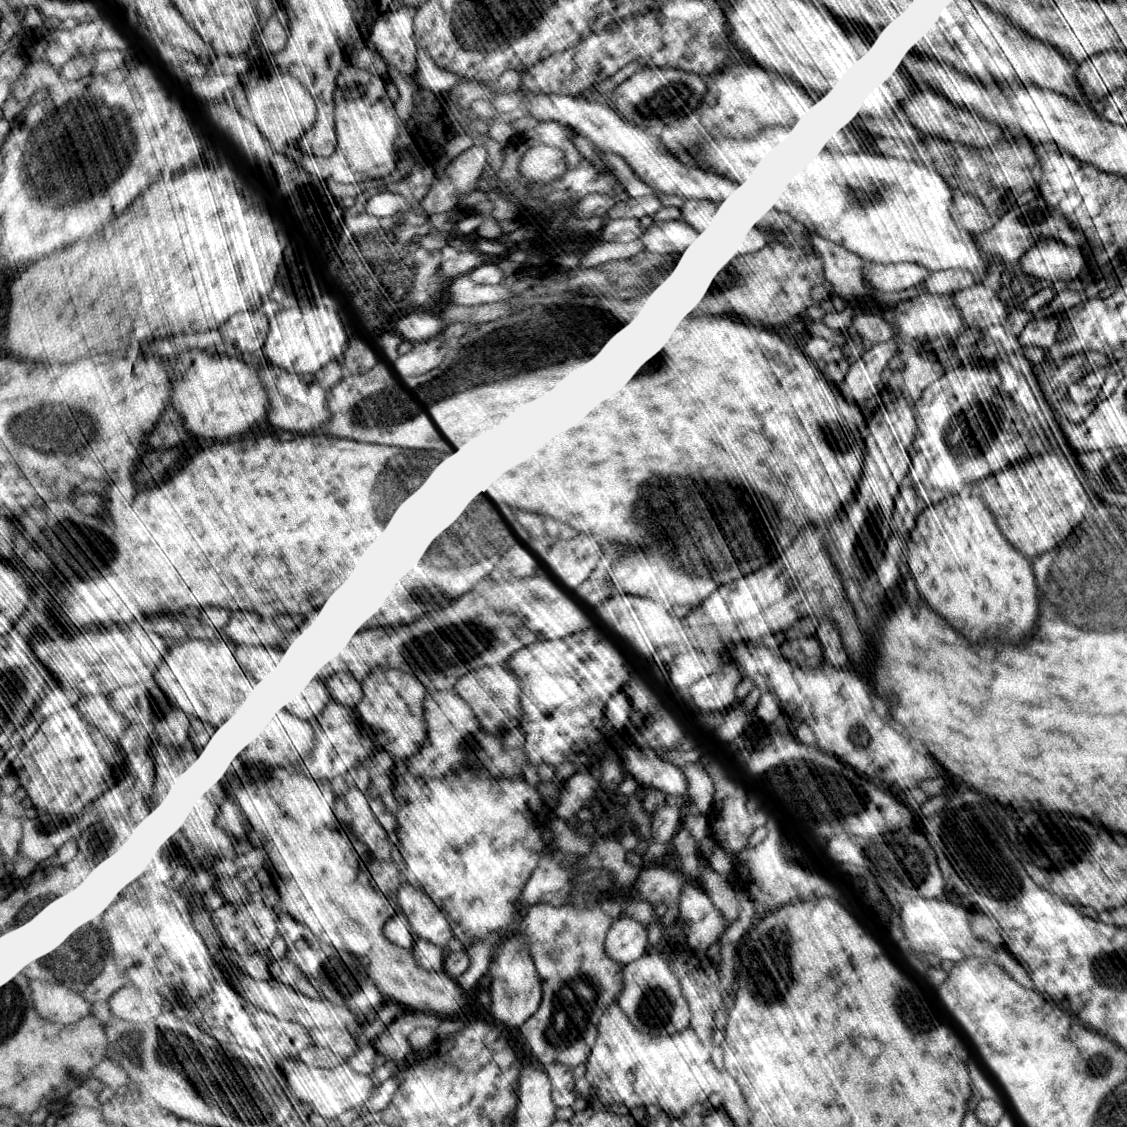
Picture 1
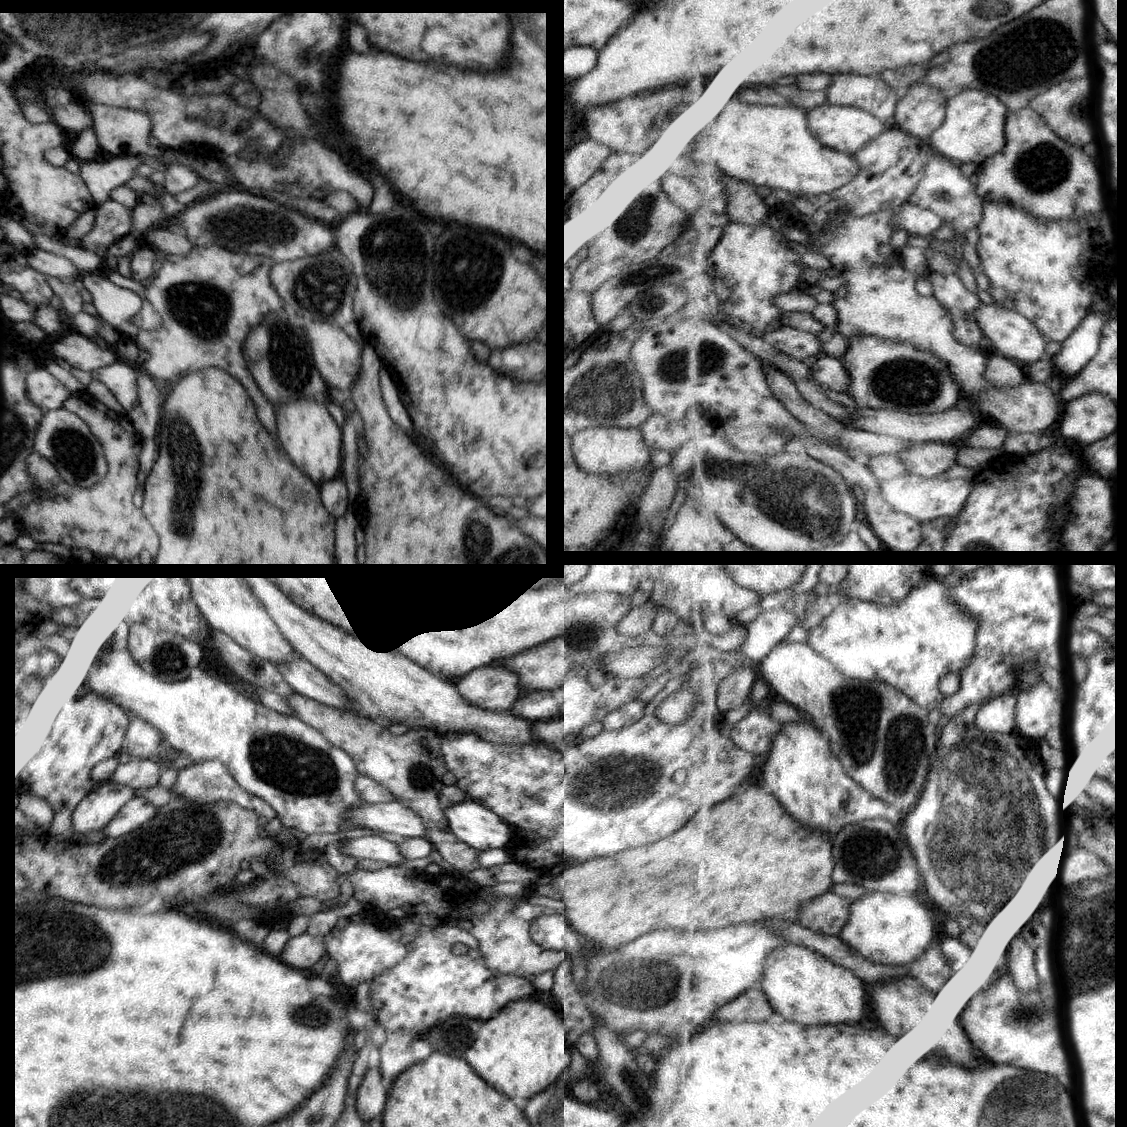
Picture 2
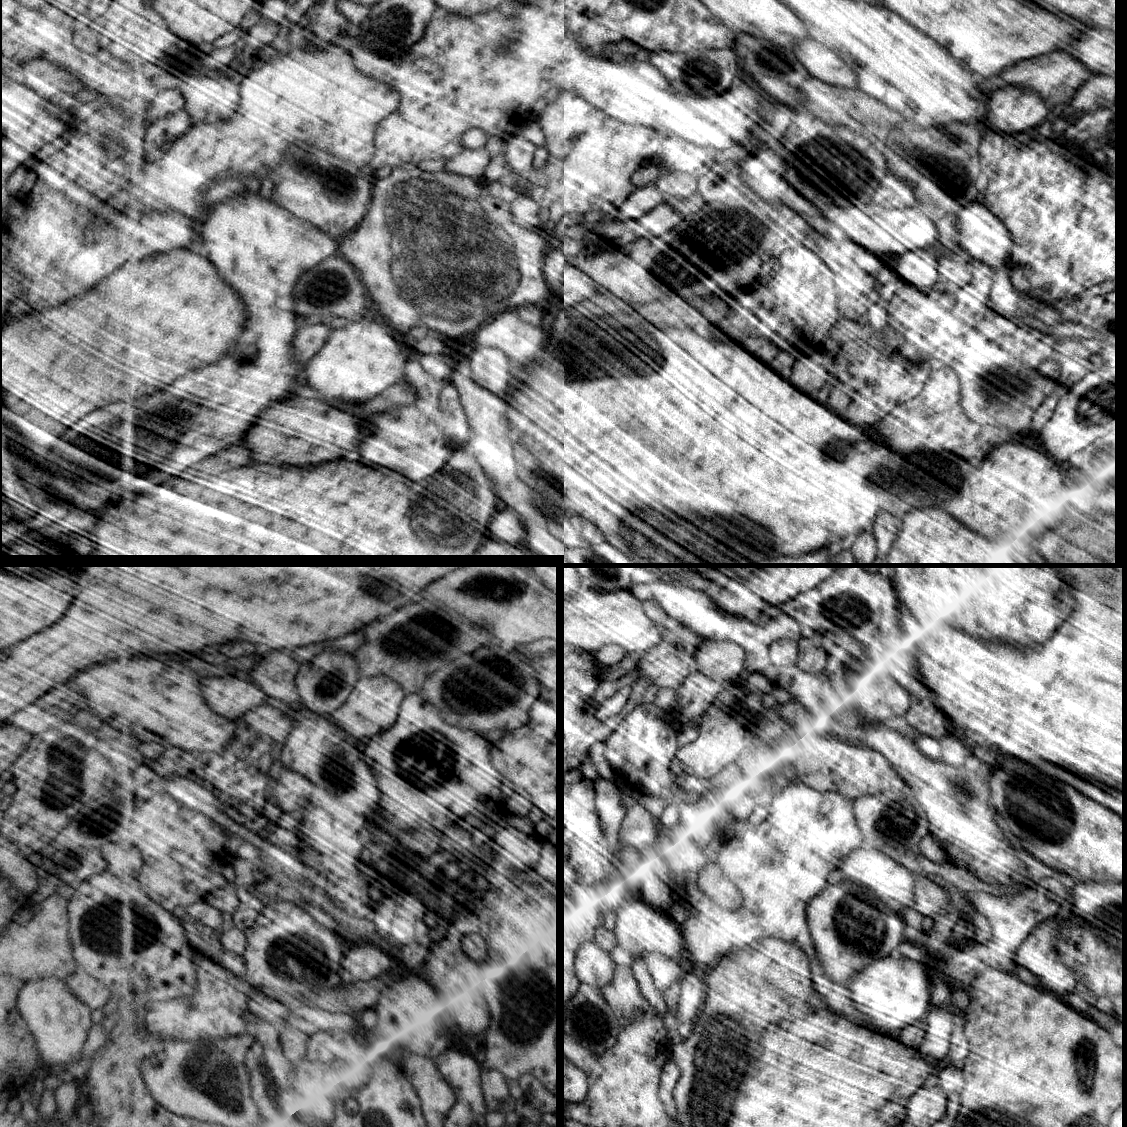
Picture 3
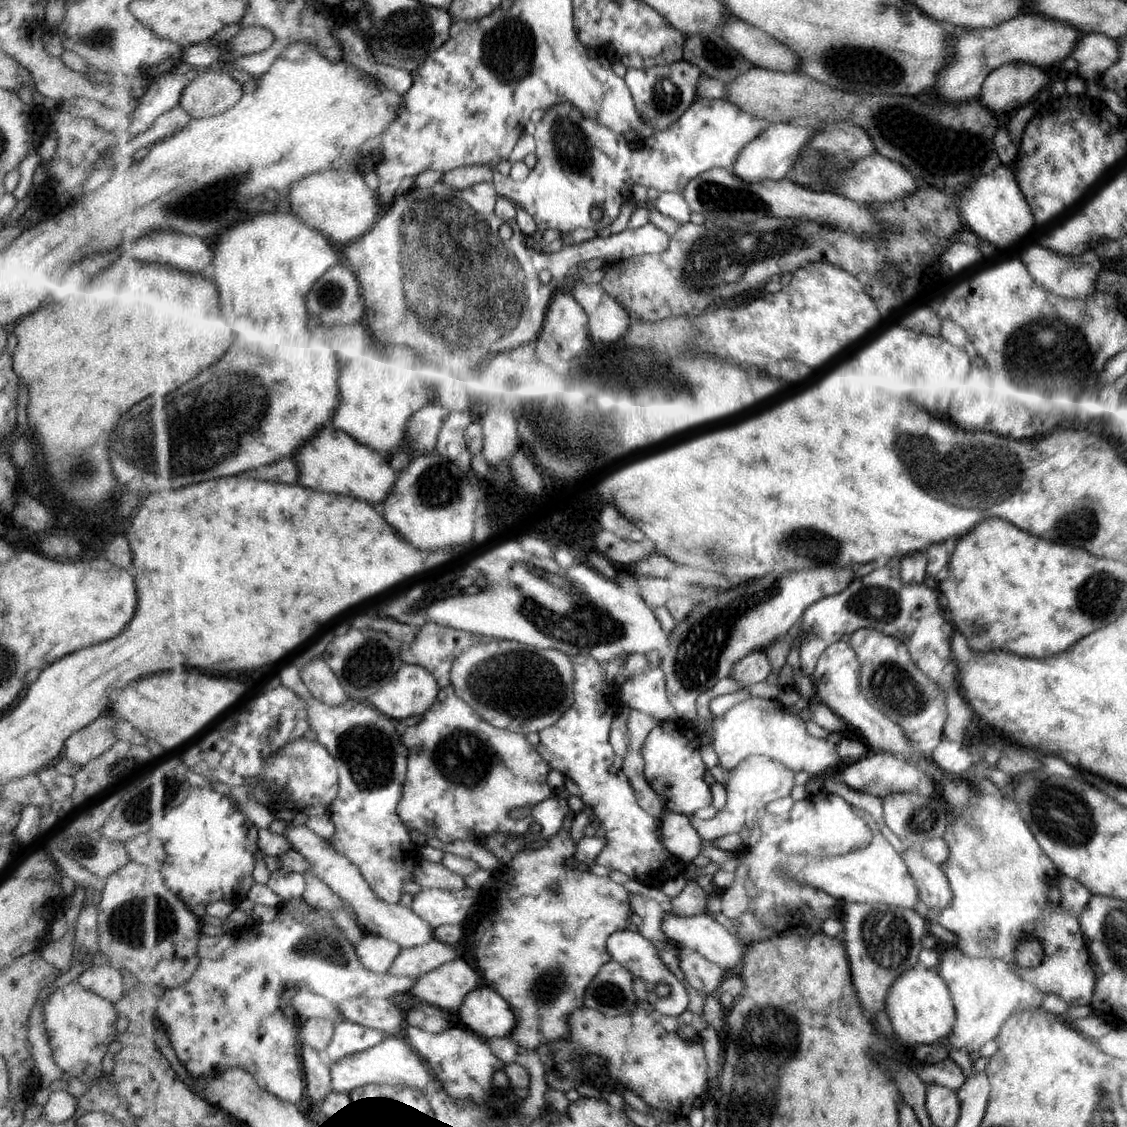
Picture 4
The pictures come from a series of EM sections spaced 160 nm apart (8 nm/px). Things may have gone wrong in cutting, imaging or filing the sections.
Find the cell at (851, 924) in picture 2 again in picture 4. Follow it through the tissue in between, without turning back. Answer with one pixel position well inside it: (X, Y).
(378, 395)

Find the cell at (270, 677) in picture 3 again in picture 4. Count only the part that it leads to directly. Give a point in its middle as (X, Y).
(321, 679)

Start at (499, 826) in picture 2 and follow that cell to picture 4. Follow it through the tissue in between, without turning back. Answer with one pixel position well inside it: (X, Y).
(996, 210)

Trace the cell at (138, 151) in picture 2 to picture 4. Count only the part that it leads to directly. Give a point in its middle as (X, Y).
(756, 668)

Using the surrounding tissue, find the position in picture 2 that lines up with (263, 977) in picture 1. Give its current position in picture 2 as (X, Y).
(817, 385)

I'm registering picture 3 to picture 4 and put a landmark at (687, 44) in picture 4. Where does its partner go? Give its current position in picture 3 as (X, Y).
(727, 33)

